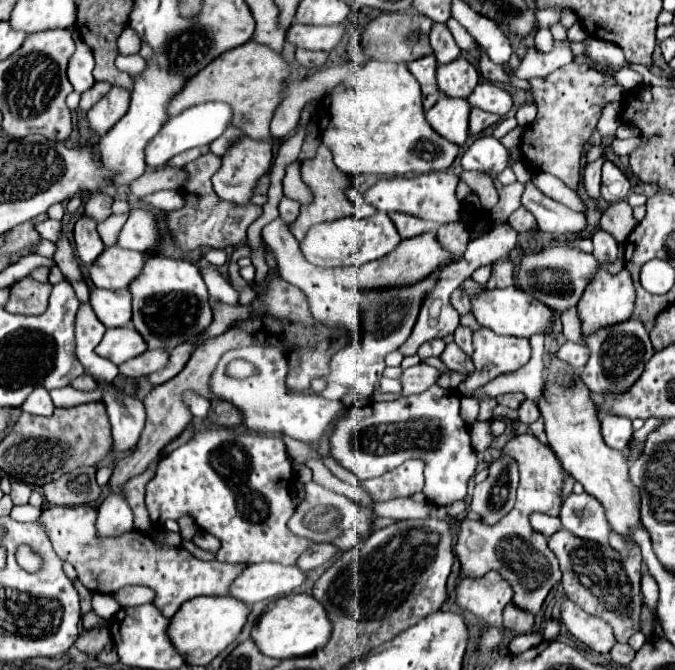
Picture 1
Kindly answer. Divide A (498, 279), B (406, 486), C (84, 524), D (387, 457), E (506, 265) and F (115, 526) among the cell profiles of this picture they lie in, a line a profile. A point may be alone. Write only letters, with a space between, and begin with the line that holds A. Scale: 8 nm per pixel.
A E
B
C
D
F

